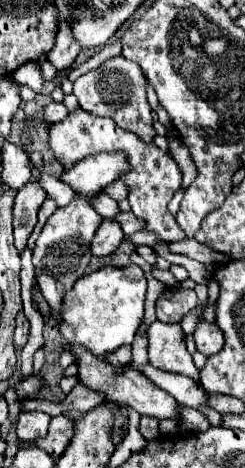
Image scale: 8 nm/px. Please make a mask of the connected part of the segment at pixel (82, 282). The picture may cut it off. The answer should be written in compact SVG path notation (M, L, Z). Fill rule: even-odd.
M130 263L126 267L112 267L112 265L100 267L98 271L76 279L72 291L66 293L64 307L62 307L64 323L60 325L60 333L62 333L64 341L72 343L72 345L80 343L94 355L106 355L106 353L112 353L126 343L132 343L136 337L136 331L142 323L144 295L146 295L146 277L144 277L144 271L134 263Z

